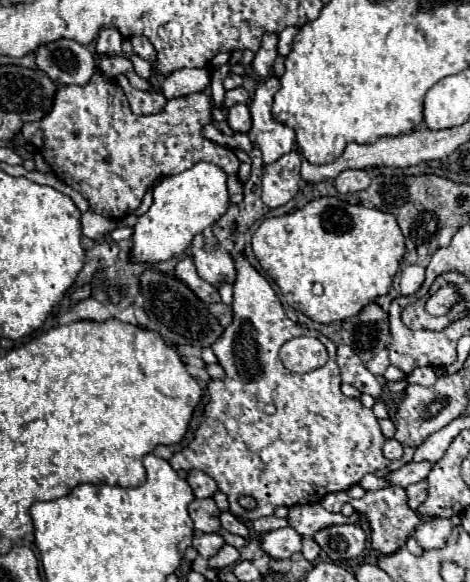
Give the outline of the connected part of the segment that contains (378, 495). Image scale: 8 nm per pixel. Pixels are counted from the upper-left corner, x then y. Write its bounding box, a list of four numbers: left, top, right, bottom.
[321,486,419,554]

